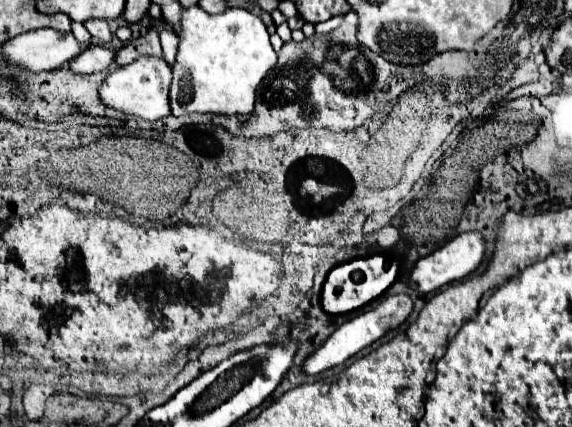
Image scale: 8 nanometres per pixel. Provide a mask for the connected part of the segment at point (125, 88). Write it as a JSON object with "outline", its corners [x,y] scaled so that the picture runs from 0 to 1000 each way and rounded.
{"outline":[[[248,133],[227,148],[227,157],[206,157],[199,171],[192,171],[178,199],[171,204],[175,237],[203,255],[217,269],[238,269],[259,283],[273,283],[283,274],[297,269],[297,246],[294,246],[294,208],[297,208],[297,185],[301,185],[301,162],[287,138],[273,133]]]}

